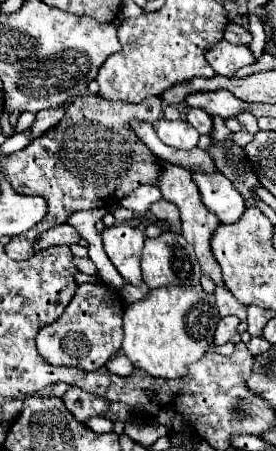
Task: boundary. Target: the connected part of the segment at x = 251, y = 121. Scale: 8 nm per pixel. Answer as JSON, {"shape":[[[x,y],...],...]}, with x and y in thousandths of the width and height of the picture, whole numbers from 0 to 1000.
{"shape":[[[888,248],[888,253],[866,253],[859,257],[859,266],[866,266],[866,275],[880,279],[880,288],[888,293],[902,293],[902,297],[924,297],[938,284],[931,284],[931,262],[917,257],[917,253],[902,253],[902,248]]]}

